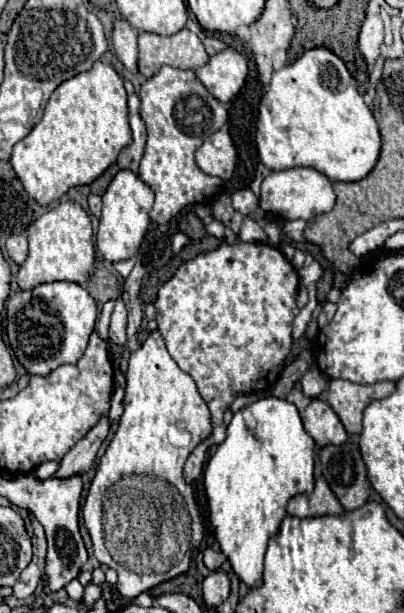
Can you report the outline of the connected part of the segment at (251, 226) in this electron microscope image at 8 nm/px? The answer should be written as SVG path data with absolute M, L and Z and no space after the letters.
M246 217L243 221L239 236L244 242L266 242L267 240L263 229L250 217Z

